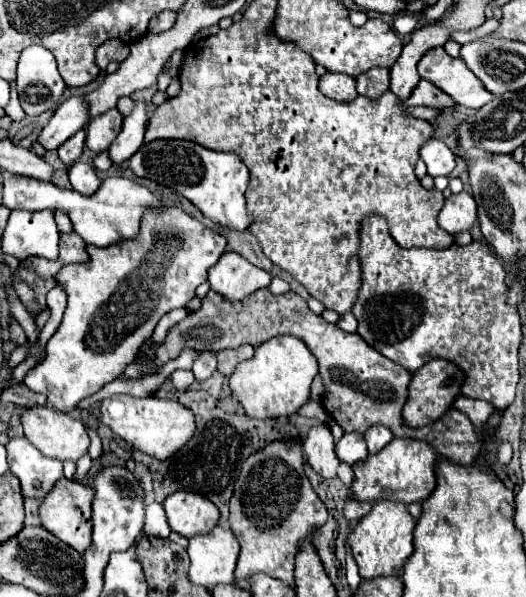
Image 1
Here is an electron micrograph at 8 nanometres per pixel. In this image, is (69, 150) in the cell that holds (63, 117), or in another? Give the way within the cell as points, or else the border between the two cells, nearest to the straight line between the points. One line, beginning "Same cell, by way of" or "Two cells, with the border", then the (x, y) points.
Two cells, with the border (58, 150), (58, 147), (64, 141), (70, 139), (80, 129), (85, 128)

